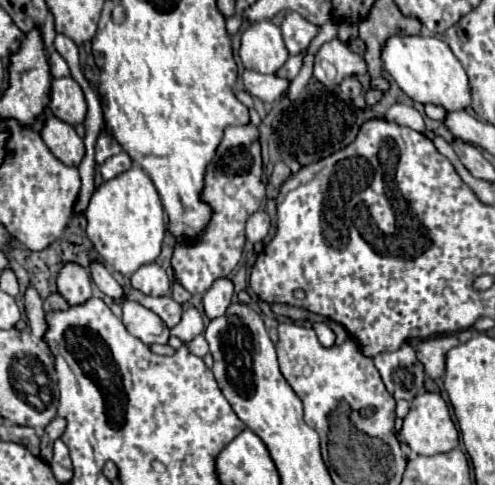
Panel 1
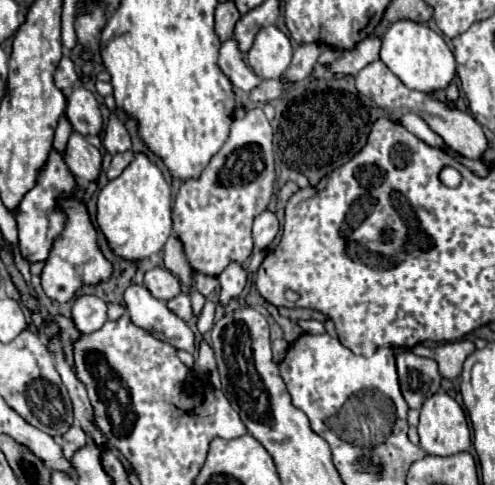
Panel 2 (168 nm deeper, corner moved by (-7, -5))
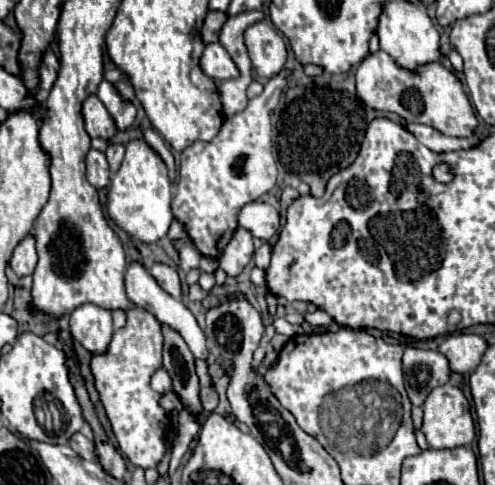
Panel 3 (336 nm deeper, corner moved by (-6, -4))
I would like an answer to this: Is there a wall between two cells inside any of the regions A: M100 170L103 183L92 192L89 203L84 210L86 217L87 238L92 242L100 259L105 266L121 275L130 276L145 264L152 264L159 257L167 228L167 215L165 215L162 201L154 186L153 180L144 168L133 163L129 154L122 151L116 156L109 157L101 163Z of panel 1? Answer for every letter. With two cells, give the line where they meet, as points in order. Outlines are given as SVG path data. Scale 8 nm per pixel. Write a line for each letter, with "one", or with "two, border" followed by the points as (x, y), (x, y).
A: two, border (135, 164), (115, 177), (104, 181)

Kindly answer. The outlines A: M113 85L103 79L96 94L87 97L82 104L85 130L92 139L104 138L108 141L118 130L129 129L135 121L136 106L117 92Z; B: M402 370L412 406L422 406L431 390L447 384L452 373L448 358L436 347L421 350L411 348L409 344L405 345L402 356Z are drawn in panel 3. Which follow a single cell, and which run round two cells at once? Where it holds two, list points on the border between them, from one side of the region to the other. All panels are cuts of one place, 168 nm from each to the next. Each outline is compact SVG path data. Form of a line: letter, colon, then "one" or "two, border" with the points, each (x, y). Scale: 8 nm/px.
A: two, border (96, 94), (96, 97), (106, 108), (118, 129)
B: one

